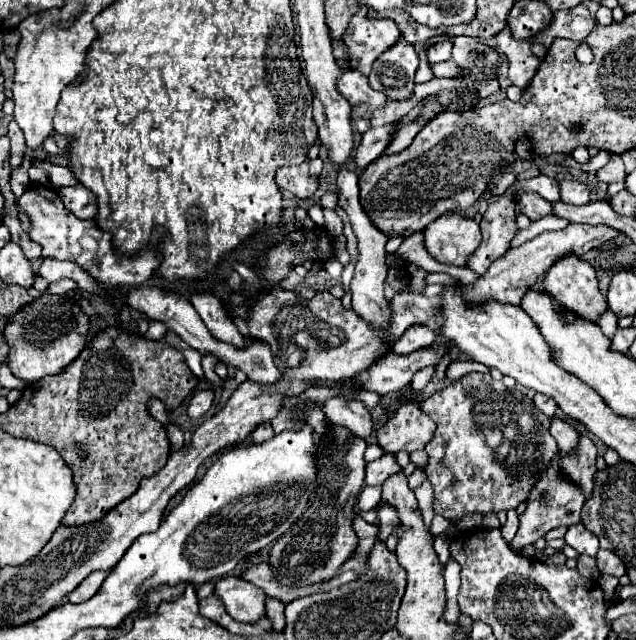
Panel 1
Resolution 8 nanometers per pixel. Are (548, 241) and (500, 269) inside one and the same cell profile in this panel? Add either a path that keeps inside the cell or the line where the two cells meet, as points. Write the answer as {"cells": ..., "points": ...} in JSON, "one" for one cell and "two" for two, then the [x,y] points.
{"cells":"one","points":[[511,259]]}

